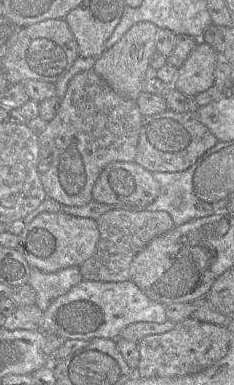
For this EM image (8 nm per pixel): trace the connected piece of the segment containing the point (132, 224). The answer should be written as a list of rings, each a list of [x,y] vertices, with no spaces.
[[[111,210],[97,220],[99,241],[94,255],[85,261],[79,270],[85,281],[122,282],[131,279],[130,265],[136,255],[154,238],[171,230],[175,225],[165,211],[132,212]]]

